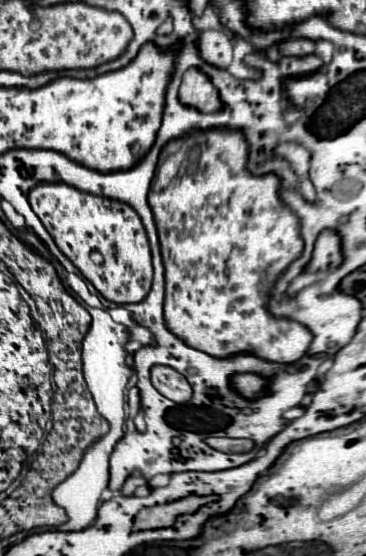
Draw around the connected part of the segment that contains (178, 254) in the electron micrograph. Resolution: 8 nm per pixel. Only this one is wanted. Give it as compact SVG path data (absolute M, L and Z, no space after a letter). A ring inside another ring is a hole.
M208 130L206 134L208 140L206 146L202 146L198 174L188 174L188 160L184 160L170 186L162 192L154 192L154 222L162 242L166 268L164 318L178 338L184 338L184 342L198 350L206 350L206 354L224 358L226 354L250 350L260 358L292 364L306 354L312 334L294 320L270 318L266 302L276 274L282 274L282 270L302 252L298 218L280 202L276 192L278 178L274 174L248 174L248 144L240 132Z

